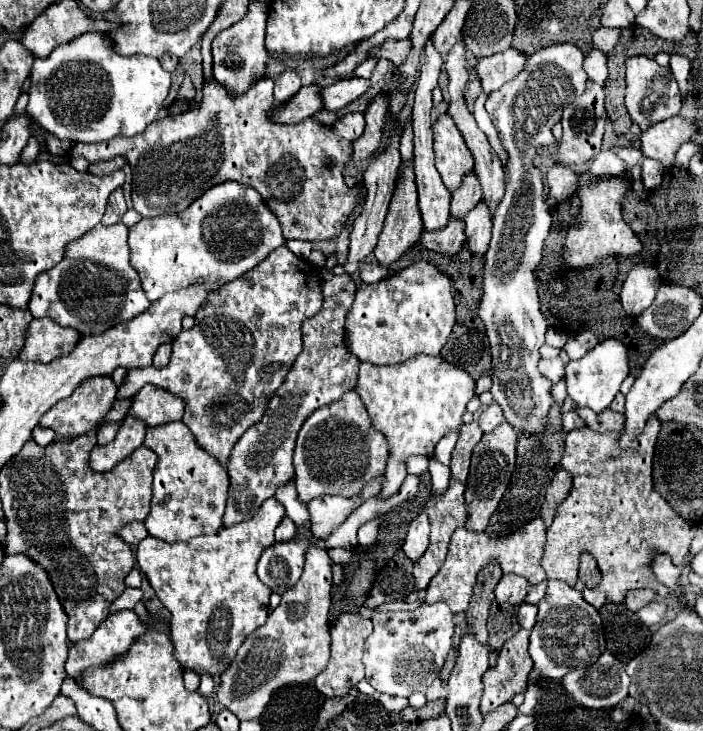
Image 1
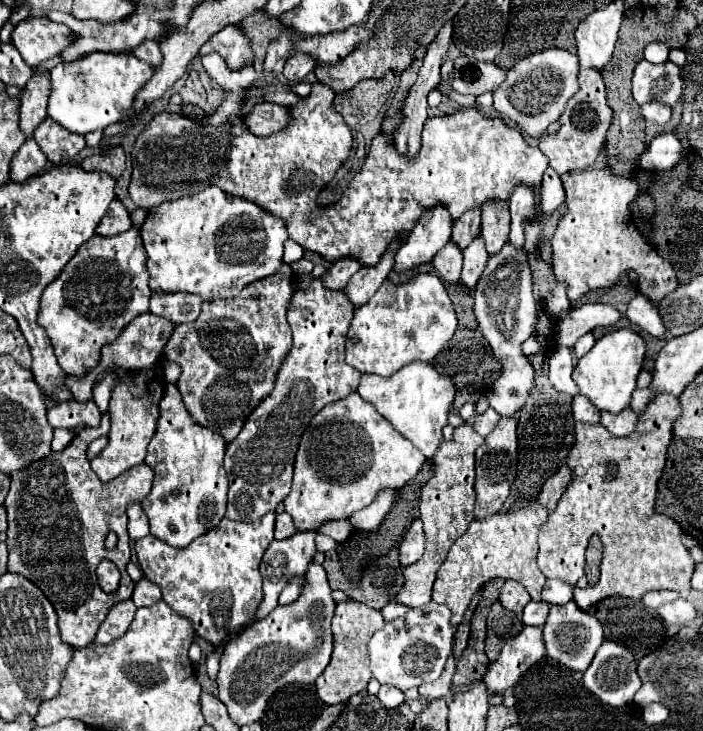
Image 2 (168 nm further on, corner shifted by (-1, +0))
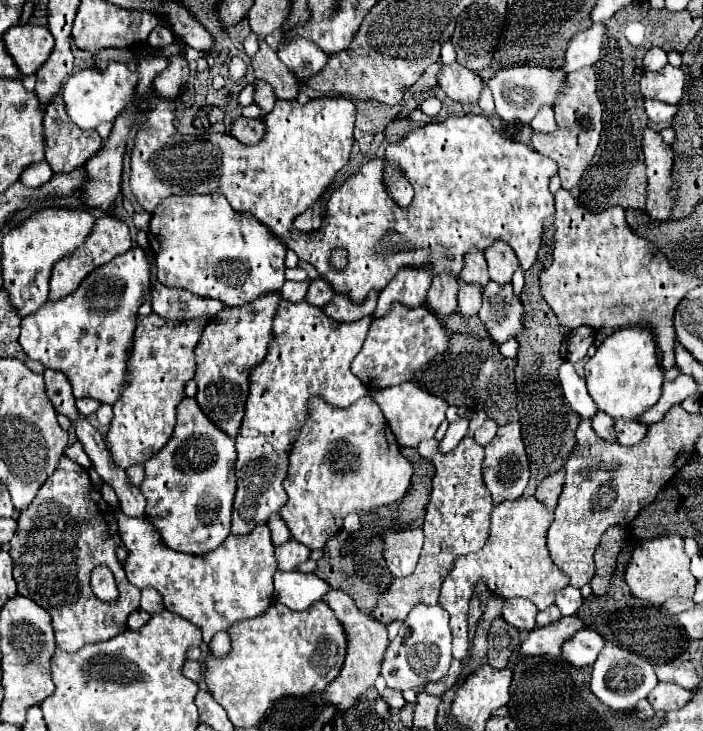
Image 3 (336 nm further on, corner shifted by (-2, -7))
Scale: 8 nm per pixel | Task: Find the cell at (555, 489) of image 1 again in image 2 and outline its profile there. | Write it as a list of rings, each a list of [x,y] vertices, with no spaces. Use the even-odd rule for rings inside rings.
[[[562,465],[560,471],[554,473],[554,475],[548,479],[546,485],[542,485],[542,491],[540,491],[540,495],[538,495],[538,503],[542,503],[542,505],[548,509],[548,513],[552,513],[552,511],[556,509],[558,499],[560,499],[562,493],[566,491],[568,483],[570,483],[570,469],[568,469],[566,465]]]

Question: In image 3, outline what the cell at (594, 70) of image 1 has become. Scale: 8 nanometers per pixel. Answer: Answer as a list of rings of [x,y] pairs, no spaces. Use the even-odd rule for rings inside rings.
[[[593,24],[591,28],[575,34],[575,38],[571,38],[571,42],[567,44],[565,72],[593,66],[599,60],[603,38],[605,38],[603,24]]]

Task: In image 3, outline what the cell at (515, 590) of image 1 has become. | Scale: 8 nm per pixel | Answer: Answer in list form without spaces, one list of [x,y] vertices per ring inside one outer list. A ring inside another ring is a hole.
[[[509,598],[503,604],[503,618],[507,624],[515,626],[517,630],[533,630],[535,624],[535,604],[527,598]]]

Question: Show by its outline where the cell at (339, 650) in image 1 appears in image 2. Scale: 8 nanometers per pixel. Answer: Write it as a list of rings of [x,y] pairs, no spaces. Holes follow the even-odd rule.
[[[338,603],[336,615],[332,619],[332,631],[334,631],[334,653],[330,659],[330,665],[324,669],[324,673],[316,679],[316,691],[318,697],[326,705],[337,705],[342,701],[348,701],[348,697],[360,693],[366,689],[372,673],[370,673],[370,661],[366,655],[366,645],[374,631],[382,629],[384,617],[380,611],[366,607],[364,603]]]

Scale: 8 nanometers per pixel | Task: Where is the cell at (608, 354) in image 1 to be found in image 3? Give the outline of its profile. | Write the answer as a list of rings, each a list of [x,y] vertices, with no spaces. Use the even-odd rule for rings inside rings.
[[[627,326],[615,330],[597,348],[595,356],[585,362],[585,380],[597,408],[615,420],[633,420],[641,412],[649,410],[661,398],[661,388],[665,382],[663,368],[657,360],[657,344],[653,332],[645,326]]]

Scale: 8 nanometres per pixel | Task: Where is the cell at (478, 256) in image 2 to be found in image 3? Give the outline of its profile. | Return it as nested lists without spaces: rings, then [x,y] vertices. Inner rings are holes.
[[[461,282],[459,284],[459,296],[457,296],[457,312],[463,316],[463,318],[471,318],[479,312],[481,308],[481,292],[477,286],[471,286],[471,284],[465,284]]]

